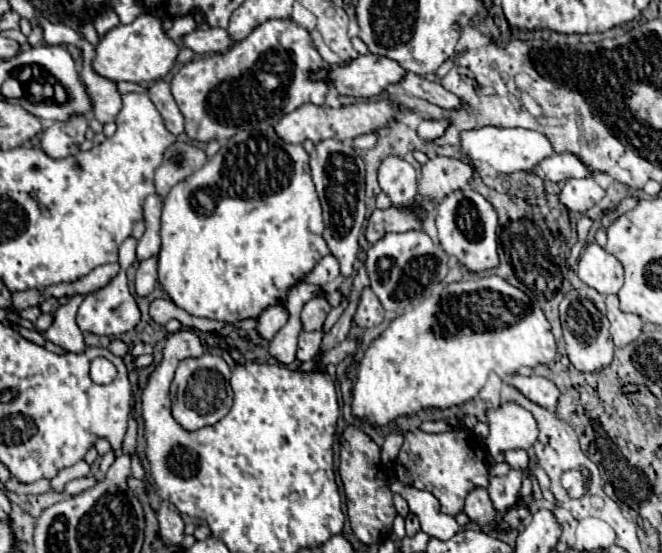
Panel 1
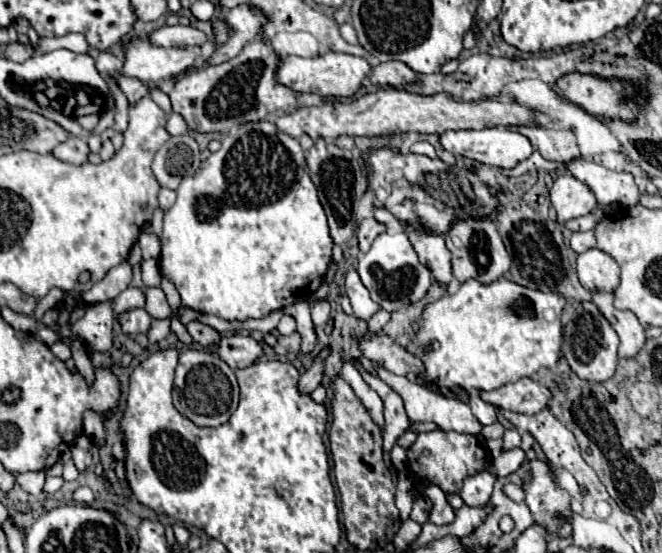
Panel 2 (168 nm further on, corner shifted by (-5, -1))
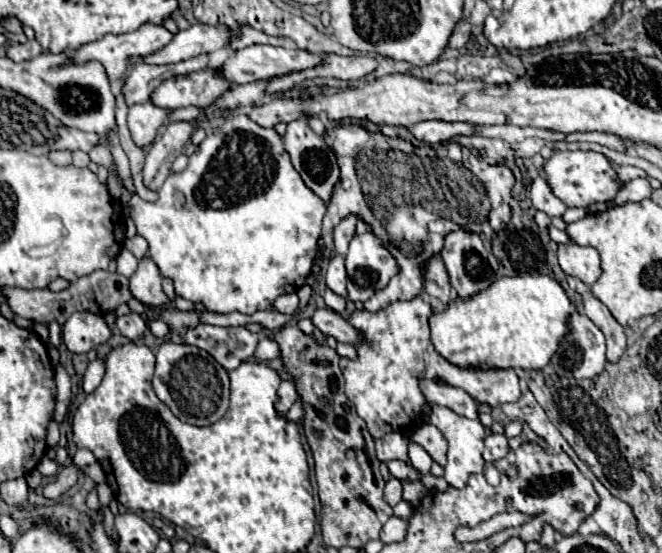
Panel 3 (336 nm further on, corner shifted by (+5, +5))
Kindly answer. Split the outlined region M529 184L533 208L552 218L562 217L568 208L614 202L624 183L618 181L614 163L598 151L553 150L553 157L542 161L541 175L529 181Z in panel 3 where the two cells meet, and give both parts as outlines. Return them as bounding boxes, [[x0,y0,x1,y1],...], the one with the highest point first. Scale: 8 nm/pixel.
[[541,150,624,208],[529,175,568,218]]

